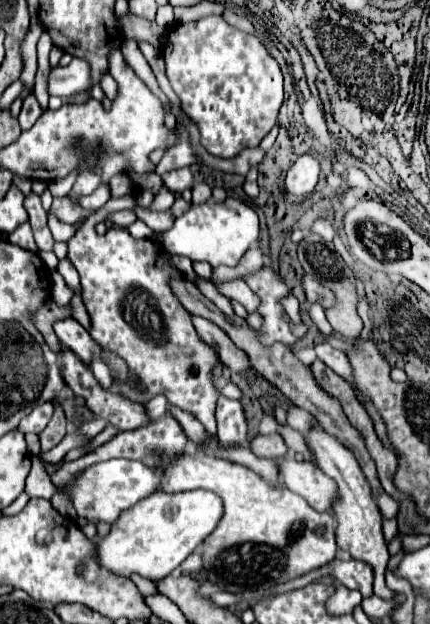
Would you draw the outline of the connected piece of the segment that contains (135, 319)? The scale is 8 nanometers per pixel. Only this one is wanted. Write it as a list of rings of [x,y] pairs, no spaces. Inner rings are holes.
[[[127,194],[120,198],[111,198],[102,208],[95,211],[86,219],[86,223],[76,231],[76,235],[68,241],[68,259],[80,273],[80,283],[82,283],[82,301],[86,305],[86,311],[90,315],[90,337],[108,353],[114,353],[120,357],[128,371],[136,377],[138,385],[142,387],[136,389],[132,385],[126,385],[124,381],[114,381],[116,391],[126,397],[134,399],[134,403],[146,405],[152,397],[156,395],[166,395],[168,405],[174,405],[182,411],[192,413],[206,429],[206,433],[216,435],[216,419],[214,419],[214,407],[216,407],[216,387],[212,385],[212,365],[218,363],[216,353],[208,349],[198,337],[196,331],[192,329],[192,321],[188,321],[190,313],[172,297],[172,291],[168,289],[168,277],[178,275],[176,269],[172,269],[164,261],[164,247],[154,243],[152,239],[134,239],[126,229],[122,227],[112,227],[106,231],[106,235],[98,235],[95,226],[99,222],[107,222],[109,214],[126,209],[133,209],[136,200],[132,194]]]

